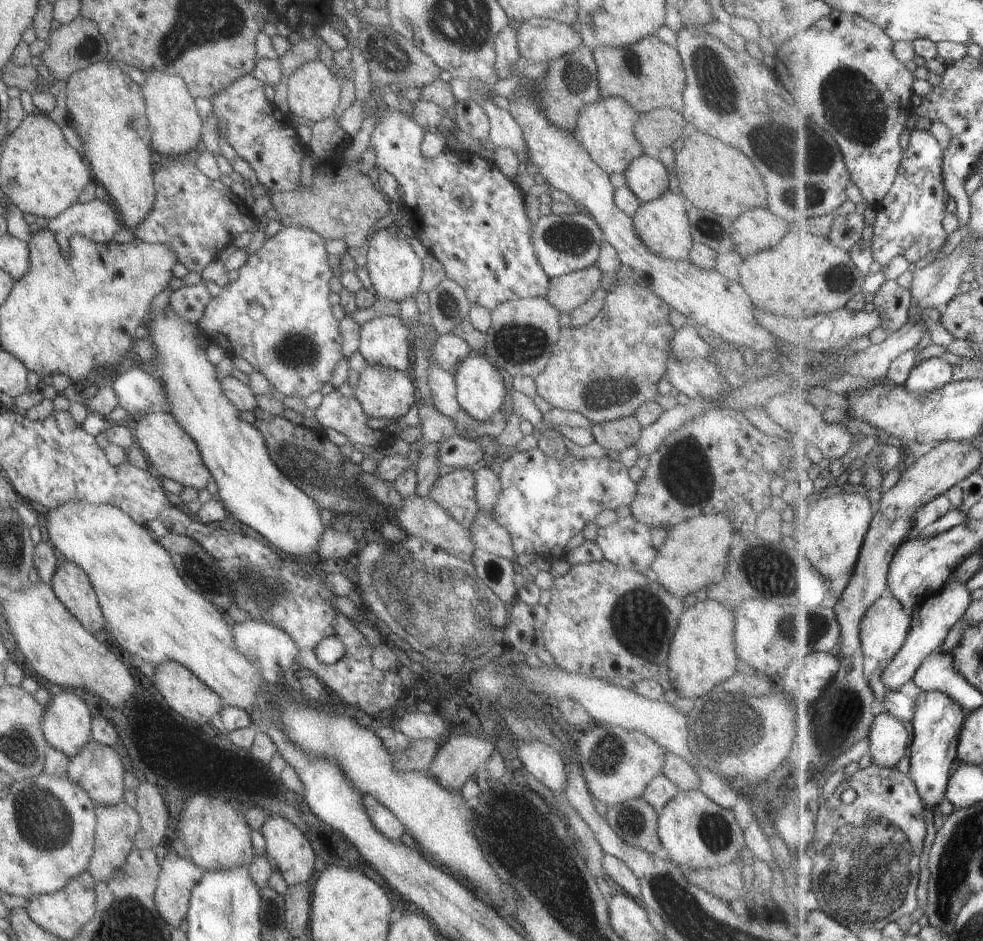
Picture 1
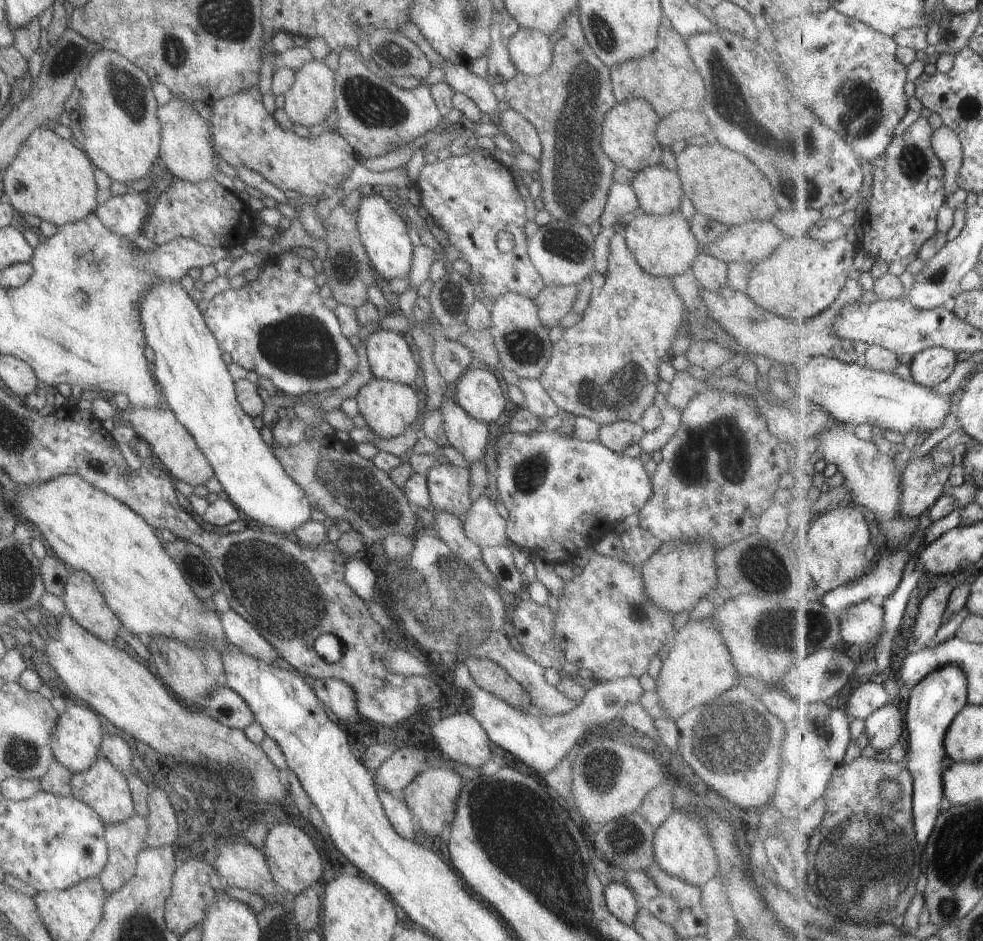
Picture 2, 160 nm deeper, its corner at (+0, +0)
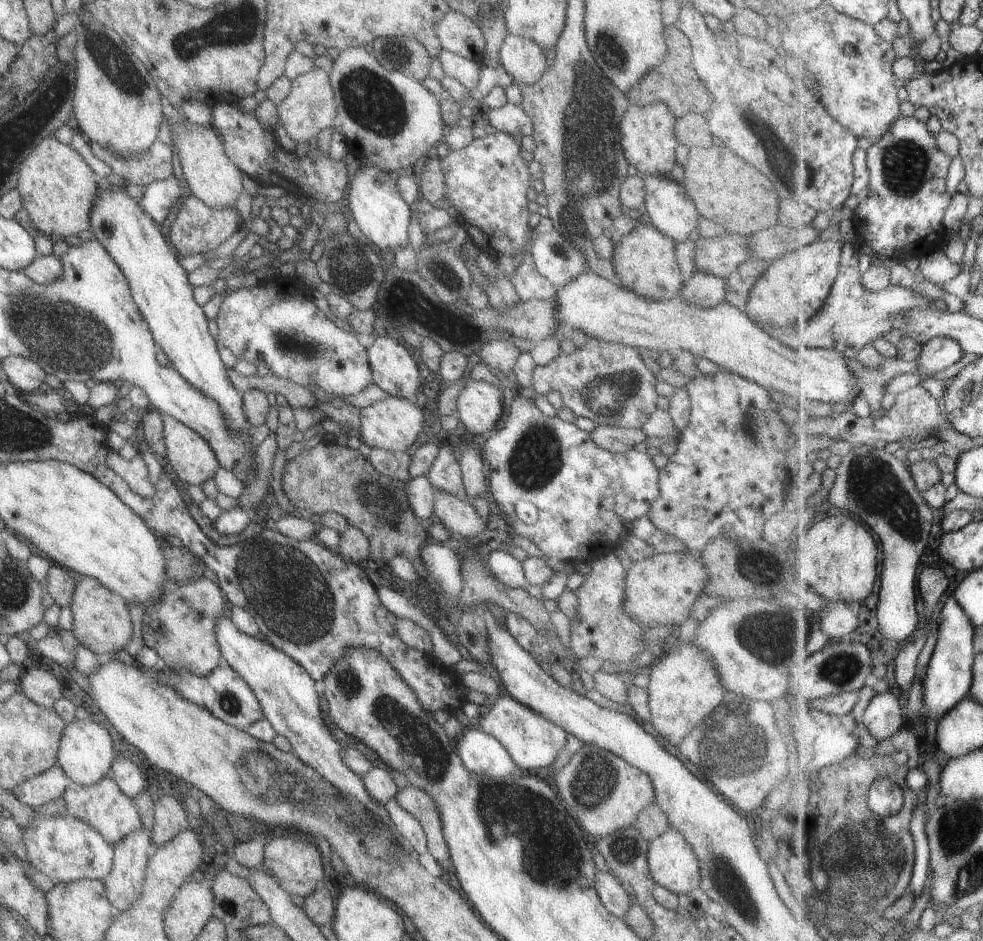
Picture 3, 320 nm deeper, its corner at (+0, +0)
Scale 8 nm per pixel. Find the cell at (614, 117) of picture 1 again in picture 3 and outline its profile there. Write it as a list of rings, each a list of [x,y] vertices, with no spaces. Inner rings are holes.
[[[651,104],[651,106],[629,106],[618,122],[620,147],[626,164],[634,166],[638,174],[666,176],[673,166],[677,139],[674,135],[673,124],[675,118],[665,108],[665,104]]]

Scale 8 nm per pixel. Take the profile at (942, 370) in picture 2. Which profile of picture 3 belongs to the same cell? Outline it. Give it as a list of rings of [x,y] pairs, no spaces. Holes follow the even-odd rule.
[[[933,337],[921,347],[917,362],[920,364],[918,374],[934,378],[939,370],[945,370],[959,362],[965,352],[958,340],[951,337]]]

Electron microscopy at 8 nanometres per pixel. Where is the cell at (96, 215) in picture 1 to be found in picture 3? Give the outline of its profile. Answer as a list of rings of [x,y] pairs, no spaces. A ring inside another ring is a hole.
[[[174,173],[169,179],[153,181],[146,185],[144,194],[137,200],[137,204],[153,219],[156,225],[161,226],[169,208],[186,192],[183,180]]]

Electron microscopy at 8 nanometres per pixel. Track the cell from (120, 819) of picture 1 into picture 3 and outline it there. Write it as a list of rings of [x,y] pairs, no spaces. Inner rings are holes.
[[[137,829],[125,835],[121,840],[112,844],[112,865],[109,872],[101,882],[107,900],[112,904],[115,911],[123,911],[138,897],[143,884],[145,867],[152,851],[150,832],[145,829]]]

